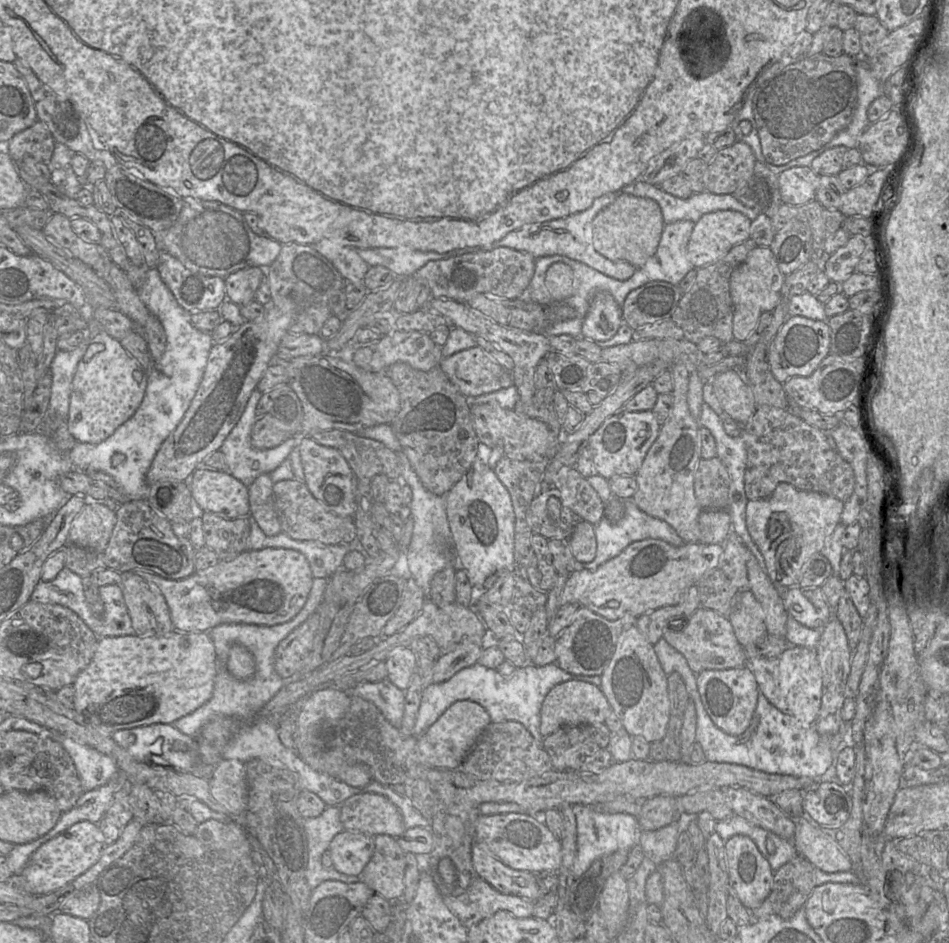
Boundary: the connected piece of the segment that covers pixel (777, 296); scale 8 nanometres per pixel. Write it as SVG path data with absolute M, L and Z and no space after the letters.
M756 246L730 277L730 294L734 306L733 337L745 341L756 327L762 313L773 312L781 299L785 276L779 270L776 258L769 247Z

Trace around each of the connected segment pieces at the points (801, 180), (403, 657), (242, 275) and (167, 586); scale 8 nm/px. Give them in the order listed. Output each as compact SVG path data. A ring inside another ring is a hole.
M810 167L790 168L778 175L782 203L800 206L814 199L819 176Z
M397 647L384 662L388 671L387 679L405 692L412 674L417 670L417 655L410 647Z
M261 267L244 268L228 275L224 279L226 300L238 306L252 301L263 275L265 268Z
M292 549L247 550L233 559L220 561L204 573L170 580L148 573L146 582L164 596L176 631L209 632L224 623L272 626L293 619L303 608L314 576L303 554Z

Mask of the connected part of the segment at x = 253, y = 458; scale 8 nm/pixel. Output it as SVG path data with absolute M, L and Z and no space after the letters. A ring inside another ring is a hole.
M257 388L252 392L241 418L220 447L220 451L225 456L228 472L247 487L249 487L260 474L269 474L274 471L284 460L289 458L293 448L298 445L298 437L290 437L274 448L258 450L252 447L250 434L256 421L255 410L261 395L262 393Z

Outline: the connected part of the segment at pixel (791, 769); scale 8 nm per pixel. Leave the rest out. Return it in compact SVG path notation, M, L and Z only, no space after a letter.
M663 638L653 646L664 672L667 675L677 673L694 702L697 716L696 742L701 745L706 761L740 764L770 774L819 778L834 764L838 751L846 747L843 746L841 733L820 735L813 725L802 725L795 718L783 714L761 692L746 731L738 736L723 732L705 711L697 688L697 675L689 667L686 658Z

